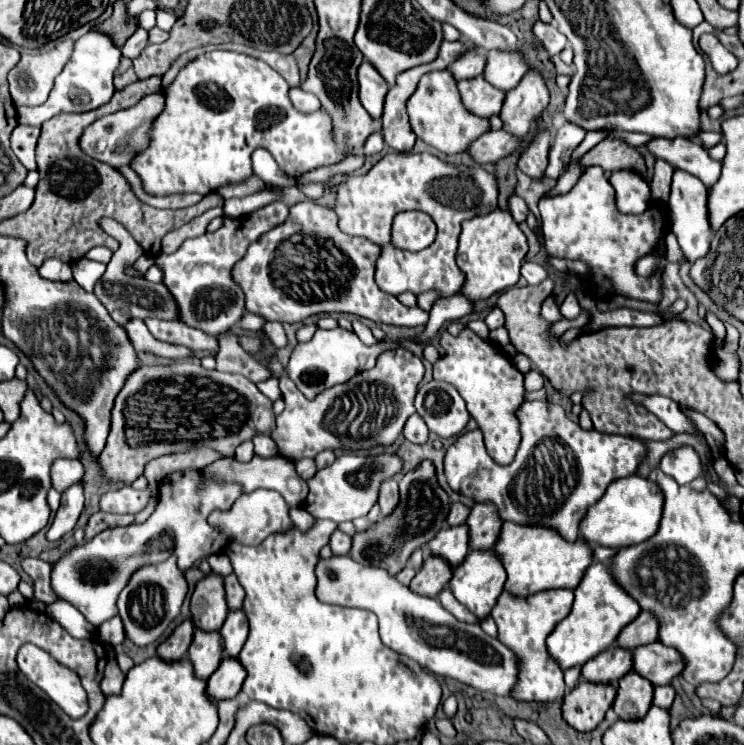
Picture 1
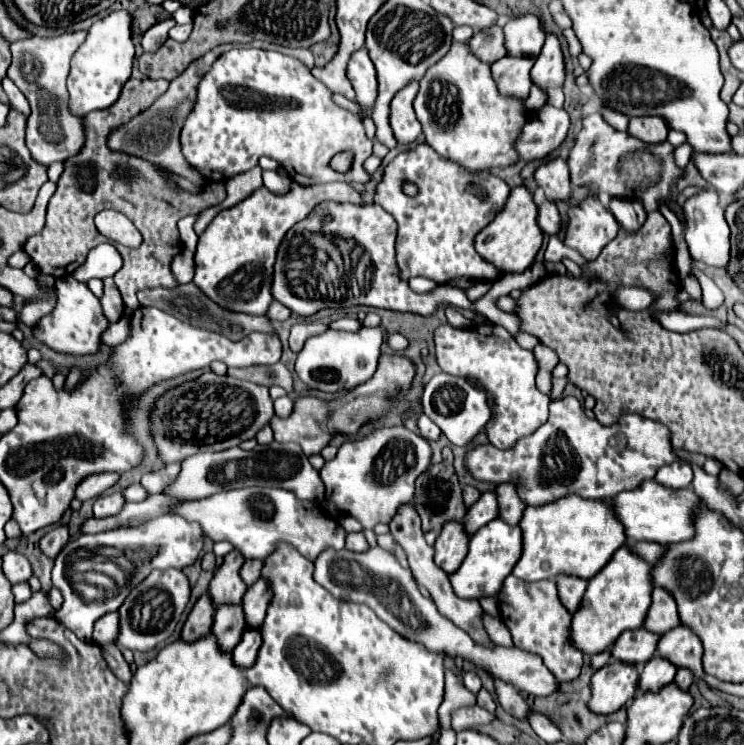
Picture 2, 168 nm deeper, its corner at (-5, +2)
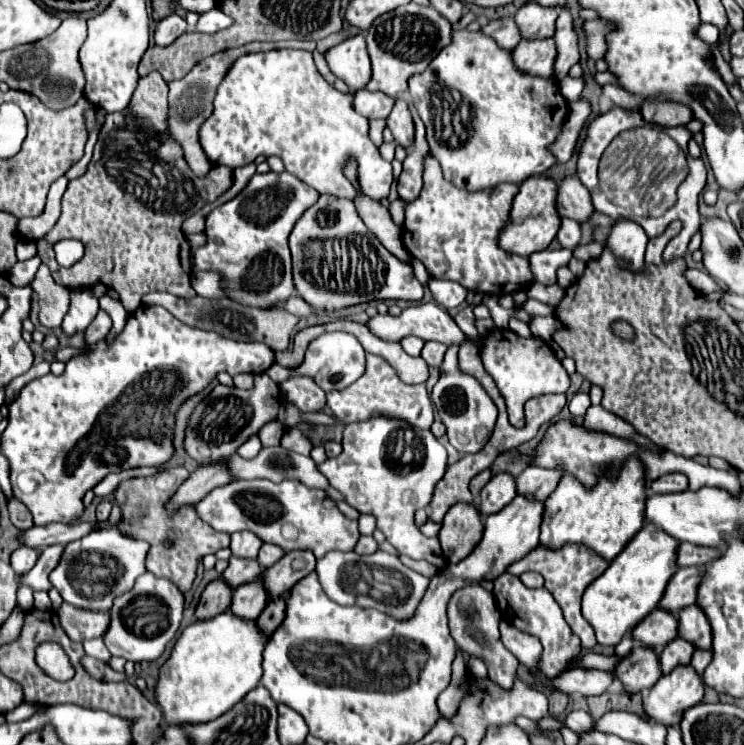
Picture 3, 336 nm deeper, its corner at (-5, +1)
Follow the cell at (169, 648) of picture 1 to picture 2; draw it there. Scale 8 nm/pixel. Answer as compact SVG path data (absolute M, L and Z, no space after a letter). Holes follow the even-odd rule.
M203 594L193 606L193 610L183 626L181 638L185 638L187 642L193 642L193 640L199 640L203 634L209 634L211 626L213 626L213 616L215 616L213 600L209 594Z

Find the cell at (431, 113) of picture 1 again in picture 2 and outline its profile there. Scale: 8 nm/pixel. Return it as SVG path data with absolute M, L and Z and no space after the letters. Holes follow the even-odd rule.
M453 42L445 58L433 64L419 80L419 92L413 106L423 126L425 142L441 158L457 162L469 172L481 172L507 168L521 160L515 142L521 136L523 122L531 118L523 102L525 100L505 96L497 90L497 82L491 76L491 64L477 60L469 44Z

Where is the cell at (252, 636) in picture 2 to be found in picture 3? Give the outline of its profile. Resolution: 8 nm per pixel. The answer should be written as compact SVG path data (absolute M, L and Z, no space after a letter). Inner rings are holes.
M285 597L271 599L257 617L257 627L265 637L271 637L271 633L281 625L283 617L285 617Z

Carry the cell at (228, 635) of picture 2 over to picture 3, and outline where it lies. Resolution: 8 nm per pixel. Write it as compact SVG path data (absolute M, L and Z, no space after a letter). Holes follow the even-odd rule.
M257 579L255 583L241 585L241 587L237 587L233 591L233 599L231 599L229 611L233 615L237 615L239 619L255 621L257 615L263 611L265 603L267 603L267 597L265 597L263 585L261 585L261 579Z

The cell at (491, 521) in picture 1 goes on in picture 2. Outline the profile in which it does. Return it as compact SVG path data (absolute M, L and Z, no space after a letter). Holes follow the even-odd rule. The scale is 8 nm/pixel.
M505 482L497 486L497 498L499 498L499 516L507 524L517 524L521 520L521 514L525 510L525 502L521 502L517 494L517 486L513 482Z

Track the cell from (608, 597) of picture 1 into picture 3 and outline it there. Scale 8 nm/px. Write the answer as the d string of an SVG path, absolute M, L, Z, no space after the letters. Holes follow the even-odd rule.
M653 525L643 527L629 541L625 551L621 551L621 555L617 555L617 559L609 563L605 573L587 587L581 603L581 613L593 627L599 645L617 645L627 631L631 631L641 619L645 619L645 615L649 615L649 611L657 609L663 589L677 567L693 567L693 565L701 567L719 557L719 551L711 547L681 543L677 549L677 545L679 541L665 535L663 531L657 531L657 527Z

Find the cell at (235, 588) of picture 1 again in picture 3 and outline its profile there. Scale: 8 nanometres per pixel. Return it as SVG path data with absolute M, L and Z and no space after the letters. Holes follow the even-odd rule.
M265 543L265 545L261 545L261 549L259 549L257 561L259 561L259 565L265 569L265 567L271 567L273 563L277 563L283 555L285 555L285 553L281 553L279 547L273 547L273 545Z

